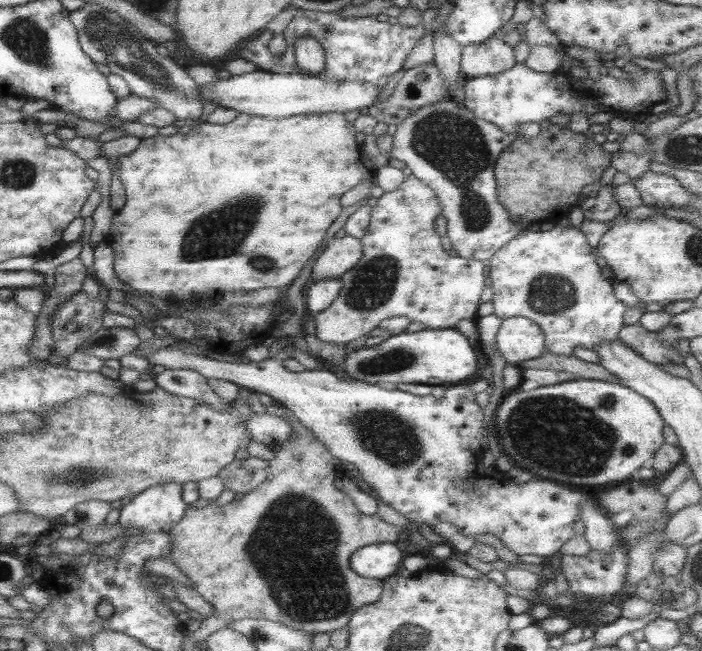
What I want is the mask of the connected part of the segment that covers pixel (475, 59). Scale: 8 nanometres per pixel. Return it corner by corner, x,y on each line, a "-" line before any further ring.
493,37
477,45
468,45
460,52
460,72
465,78
491,76
510,69
515,64
513,48

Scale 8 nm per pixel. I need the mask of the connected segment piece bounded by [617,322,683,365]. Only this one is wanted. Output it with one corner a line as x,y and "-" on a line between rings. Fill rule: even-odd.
639,322
623,324
618,330
617,340
654,365
663,363
683,365
683,357
677,353
675,344
662,344
655,332
647,331

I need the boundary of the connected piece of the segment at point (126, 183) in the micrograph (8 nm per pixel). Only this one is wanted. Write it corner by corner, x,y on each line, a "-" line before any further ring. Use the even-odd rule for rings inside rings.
239,113
225,124
203,121
192,126
186,134
178,132
170,136
156,134
140,139
140,143
131,153
117,158
118,178
125,199
123,206
113,213
110,229
103,238
114,252
112,265
115,276
124,285
137,292
145,292
151,298
167,298
168,302
176,305
183,298
198,304
205,297
217,300
222,292
249,292
291,284
301,270
301,266
314,254
329,224
337,218
341,210
339,196
365,180
374,179
377,168
363,150
363,145
355,141
355,133
352,123
345,120
342,113
301,114
285,118
267,118

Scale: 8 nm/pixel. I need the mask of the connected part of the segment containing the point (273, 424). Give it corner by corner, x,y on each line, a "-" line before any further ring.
254,414
247,418
245,422
245,431
250,440
263,445
281,445
291,437
291,426
287,419
269,416
269,414

